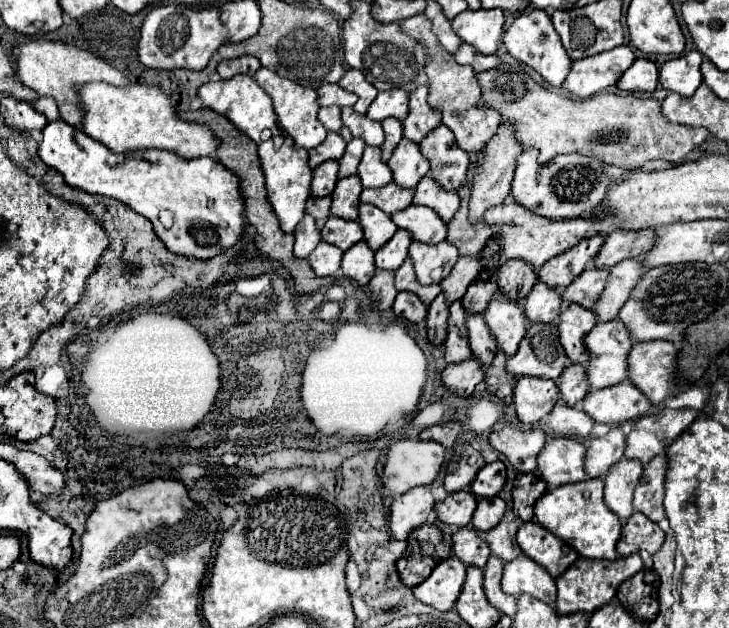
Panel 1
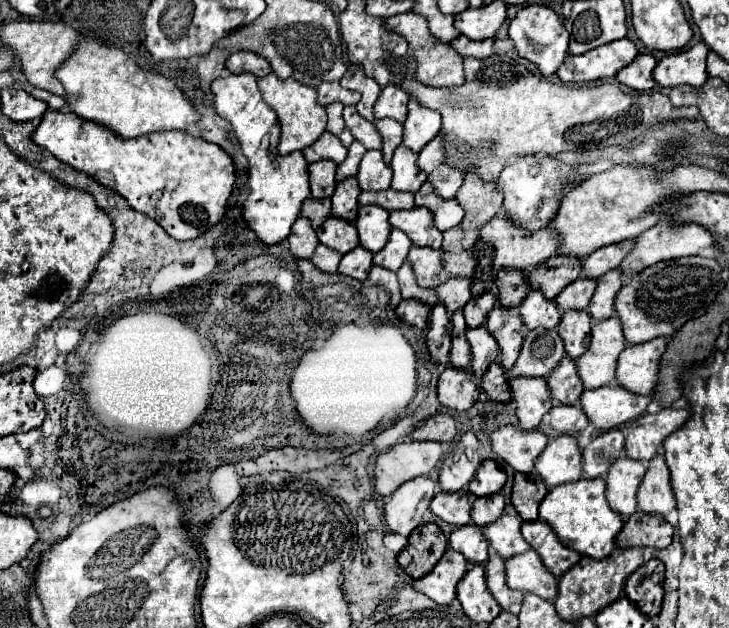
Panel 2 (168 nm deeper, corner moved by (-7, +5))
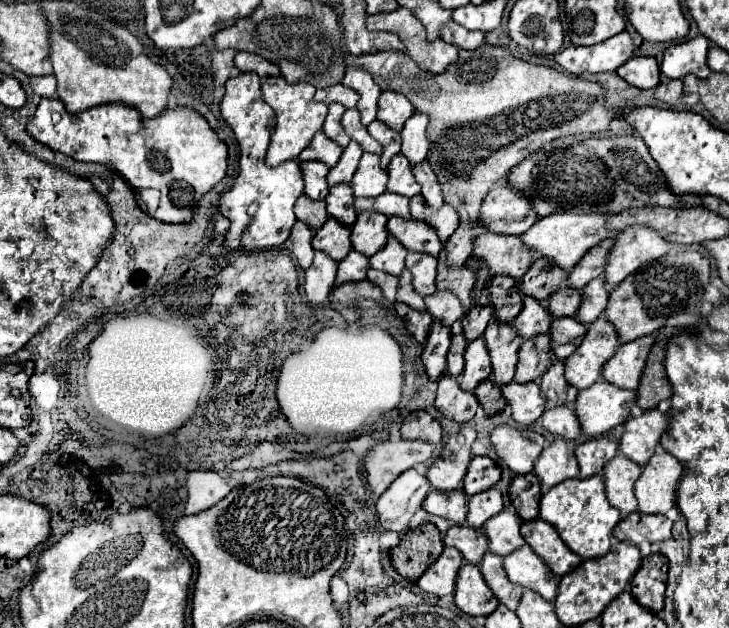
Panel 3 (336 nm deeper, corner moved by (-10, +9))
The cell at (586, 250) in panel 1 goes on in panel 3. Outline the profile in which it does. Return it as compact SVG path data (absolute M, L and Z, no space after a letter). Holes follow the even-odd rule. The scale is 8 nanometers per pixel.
M546 258L534 260L530 270L518 280L518 288L526 296L534 296L536 300L548 300L550 294L558 288L562 280L566 280L566 272L554 264L550 264Z

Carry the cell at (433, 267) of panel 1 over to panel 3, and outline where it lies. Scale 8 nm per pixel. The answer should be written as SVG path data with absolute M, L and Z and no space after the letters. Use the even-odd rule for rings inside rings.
M410 252L406 256L406 268L412 272L412 284L420 296L430 296L436 292L436 266L438 260L432 256L418 252Z

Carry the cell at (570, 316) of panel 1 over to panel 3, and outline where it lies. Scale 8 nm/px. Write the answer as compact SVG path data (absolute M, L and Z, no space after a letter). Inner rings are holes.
M556 318L550 326L550 342L554 348L556 360L566 360L586 334L586 326L574 318Z

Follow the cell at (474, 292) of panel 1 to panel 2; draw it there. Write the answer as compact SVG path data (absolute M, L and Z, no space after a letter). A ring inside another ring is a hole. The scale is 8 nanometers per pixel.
M485 292L485 294L481 294L481 296L471 298L471 300L465 304L465 308L463 308L467 326L471 326L471 328L481 326L481 324L485 322L485 318L487 318L487 312L495 306L495 302L497 302L497 298L495 298L495 294L491 294L491 292Z

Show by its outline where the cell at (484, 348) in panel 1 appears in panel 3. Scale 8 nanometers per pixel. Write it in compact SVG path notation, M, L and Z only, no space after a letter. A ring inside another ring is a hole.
M476 338L466 346L464 352L464 372L458 378L460 386L468 392L472 392L482 380L488 380L492 374L492 364L488 356L488 348L482 338Z

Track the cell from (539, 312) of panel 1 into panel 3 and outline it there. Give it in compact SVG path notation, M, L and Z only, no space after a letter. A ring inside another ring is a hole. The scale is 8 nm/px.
M524 296L524 308L512 320L512 326L516 328L520 338L530 338L538 334L548 334L550 322L552 322L552 316L540 302L530 296Z

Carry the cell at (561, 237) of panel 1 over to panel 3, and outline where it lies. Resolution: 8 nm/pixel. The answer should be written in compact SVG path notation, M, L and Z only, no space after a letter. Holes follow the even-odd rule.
M490 232L476 236L472 256L482 258L492 274L506 274L514 280L522 278L534 260L534 254L526 252L518 236L500 236Z

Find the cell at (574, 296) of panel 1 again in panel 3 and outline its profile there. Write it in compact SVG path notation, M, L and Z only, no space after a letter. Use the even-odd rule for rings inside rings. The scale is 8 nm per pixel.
M560 286L550 298L548 298L548 312L554 318L564 318L564 316L576 316L578 306L580 306L580 298L582 292L568 288L568 286Z

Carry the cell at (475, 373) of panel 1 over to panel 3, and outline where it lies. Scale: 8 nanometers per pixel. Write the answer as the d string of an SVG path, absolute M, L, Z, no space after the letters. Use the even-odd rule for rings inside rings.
M444 374L438 380L438 394L436 394L434 406L438 412L442 412L442 416L464 424L474 418L478 400L474 398L472 392L464 392L458 386L458 380L454 376Z

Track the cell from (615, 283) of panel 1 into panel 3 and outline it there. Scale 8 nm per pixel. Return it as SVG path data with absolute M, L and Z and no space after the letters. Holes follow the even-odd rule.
M598 276L590 284L586 284L586 288L582 288L582 304L574 318L582 324L594 322L608 304L608 292L610 288L604 284L604 276Z

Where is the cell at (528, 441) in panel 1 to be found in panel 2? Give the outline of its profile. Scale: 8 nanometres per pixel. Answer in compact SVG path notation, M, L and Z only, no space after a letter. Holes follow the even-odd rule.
M501 426L491 434L493 452L499 454L517 472L529 474L535 468L535 458L543 452L549 438L537 430Z

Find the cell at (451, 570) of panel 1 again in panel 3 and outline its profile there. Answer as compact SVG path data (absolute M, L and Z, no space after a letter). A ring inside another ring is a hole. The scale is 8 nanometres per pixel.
M444 548L440 558L432 562L426 572L418 578L418 586L424 592L430 592L434 596L446 596L454 594L454 584L456 584L456 574L458 568L462 566L464 558L456 548Z

